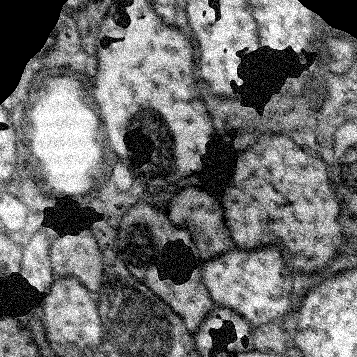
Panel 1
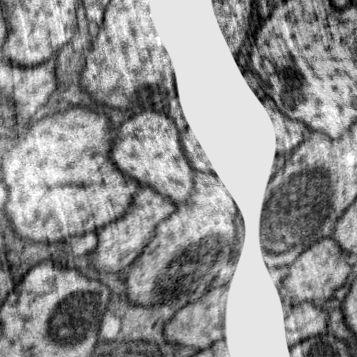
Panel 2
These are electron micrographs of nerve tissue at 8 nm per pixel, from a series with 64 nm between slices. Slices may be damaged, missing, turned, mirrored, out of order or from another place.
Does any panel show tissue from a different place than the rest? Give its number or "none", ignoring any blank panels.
none

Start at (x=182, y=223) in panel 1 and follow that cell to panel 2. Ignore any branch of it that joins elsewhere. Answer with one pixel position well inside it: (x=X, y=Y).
(x=123, y=240)

